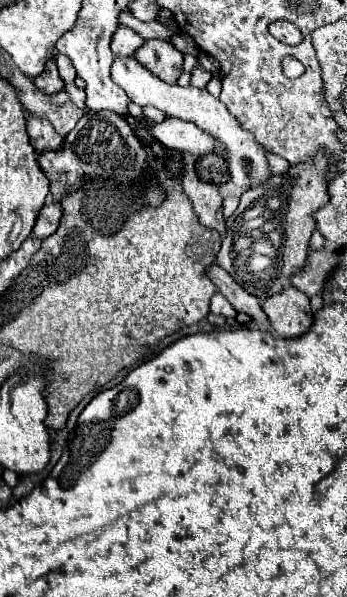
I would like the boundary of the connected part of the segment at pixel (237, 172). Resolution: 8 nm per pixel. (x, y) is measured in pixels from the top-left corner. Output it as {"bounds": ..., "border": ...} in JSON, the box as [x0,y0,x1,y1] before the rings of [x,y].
{"bounds":[111,57,273,191],"border":[[[115,57],[113,65],[111,65],[111,77],[113,81],[127,93],[127,97],[137,103],[139,107],[147,107],[153,105],[159,111],[163,111],[169,117],[179,117],[183,121],[195,123],[201,131],[213,135],[223,147],[225,147],[225,157],[229,163],[229,171],[231,171],[231,181],[241,189],[247,191],[251,187],[257,187],[261,183],[265,183],[273,173],[271,167],[267,163],[267,149],[263,145],[259,145],[259,141],[255,139],[255,135],[251,135],[249,131],[245,131],[241,127],[241,123],[229,113],[229,109],[217,99],[213,97],[207,89],[197,89],[197,87],[181,87],[181,85],[167,85],[161,79],[157,79],[155,75],[151,75],[141,63],[137,63],[133,57]]]}

